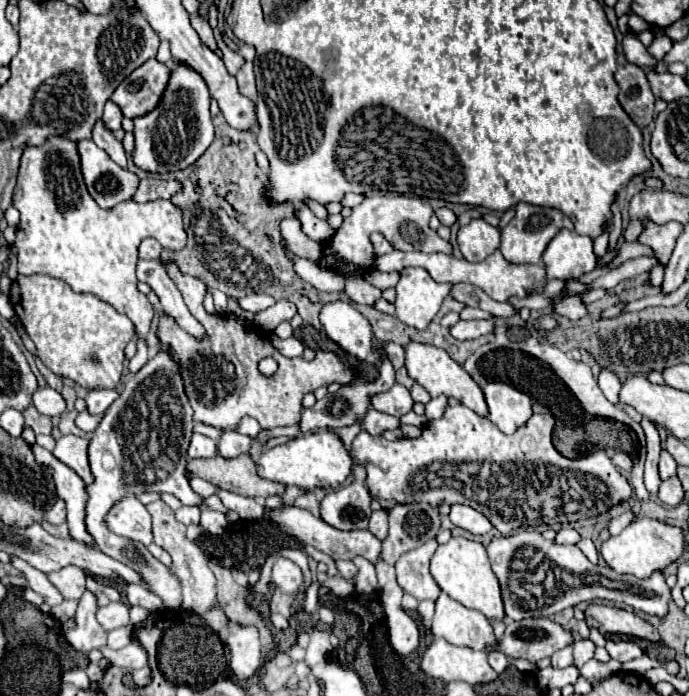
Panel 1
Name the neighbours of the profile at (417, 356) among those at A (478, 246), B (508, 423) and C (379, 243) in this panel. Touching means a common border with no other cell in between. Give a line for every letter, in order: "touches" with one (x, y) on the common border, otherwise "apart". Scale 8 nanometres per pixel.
A: apart
B: touches (485, 402)
C: apart

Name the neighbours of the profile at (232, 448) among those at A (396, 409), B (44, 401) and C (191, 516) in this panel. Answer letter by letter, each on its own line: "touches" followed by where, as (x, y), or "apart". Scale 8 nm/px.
A: apart
B: apart
C: apart

